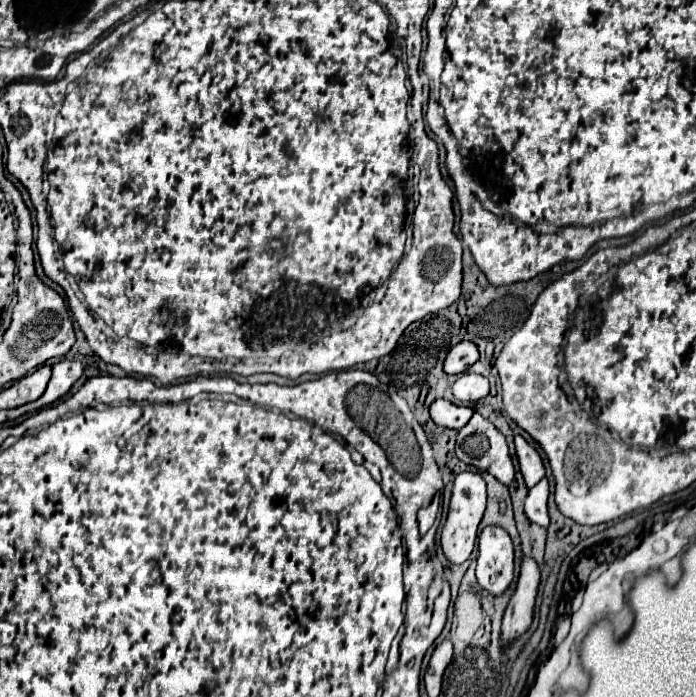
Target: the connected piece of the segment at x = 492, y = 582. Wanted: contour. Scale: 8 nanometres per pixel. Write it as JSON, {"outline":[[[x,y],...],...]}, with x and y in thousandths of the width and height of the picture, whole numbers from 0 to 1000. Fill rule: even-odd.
{"outline":[[[698,755],[687,769],[684,829],[693,844],[721,852],[739,829],[739,783],[718,755]]]}

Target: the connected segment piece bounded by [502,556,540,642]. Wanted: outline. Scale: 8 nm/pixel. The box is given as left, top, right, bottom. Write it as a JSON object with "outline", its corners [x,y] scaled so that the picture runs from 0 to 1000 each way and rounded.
{"outline":[[[750,798],[741,846],[733,855],[721,890],[721,921],[736,921],[761,901],[773,838],[776,838],[773,809],[764,801]]]}

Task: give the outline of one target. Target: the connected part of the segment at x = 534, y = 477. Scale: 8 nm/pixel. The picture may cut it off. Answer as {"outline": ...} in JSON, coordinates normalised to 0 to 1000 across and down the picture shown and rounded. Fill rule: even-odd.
{"outline":[[[739,626],[739,640],[741,640],[741,654],[744,654],[744,666],[747,666],[753,694],[759,700],[764,700],[767,694],[773,694],[782,686],[779,657],[750,626]]]}

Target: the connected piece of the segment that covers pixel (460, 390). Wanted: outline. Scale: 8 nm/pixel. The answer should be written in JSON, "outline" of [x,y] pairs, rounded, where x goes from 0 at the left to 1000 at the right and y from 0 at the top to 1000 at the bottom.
{"outline":[[[667,534],[649,551],[652,571],[661,577],[687,577],[701,568],[701,545],[681,534]]]}

